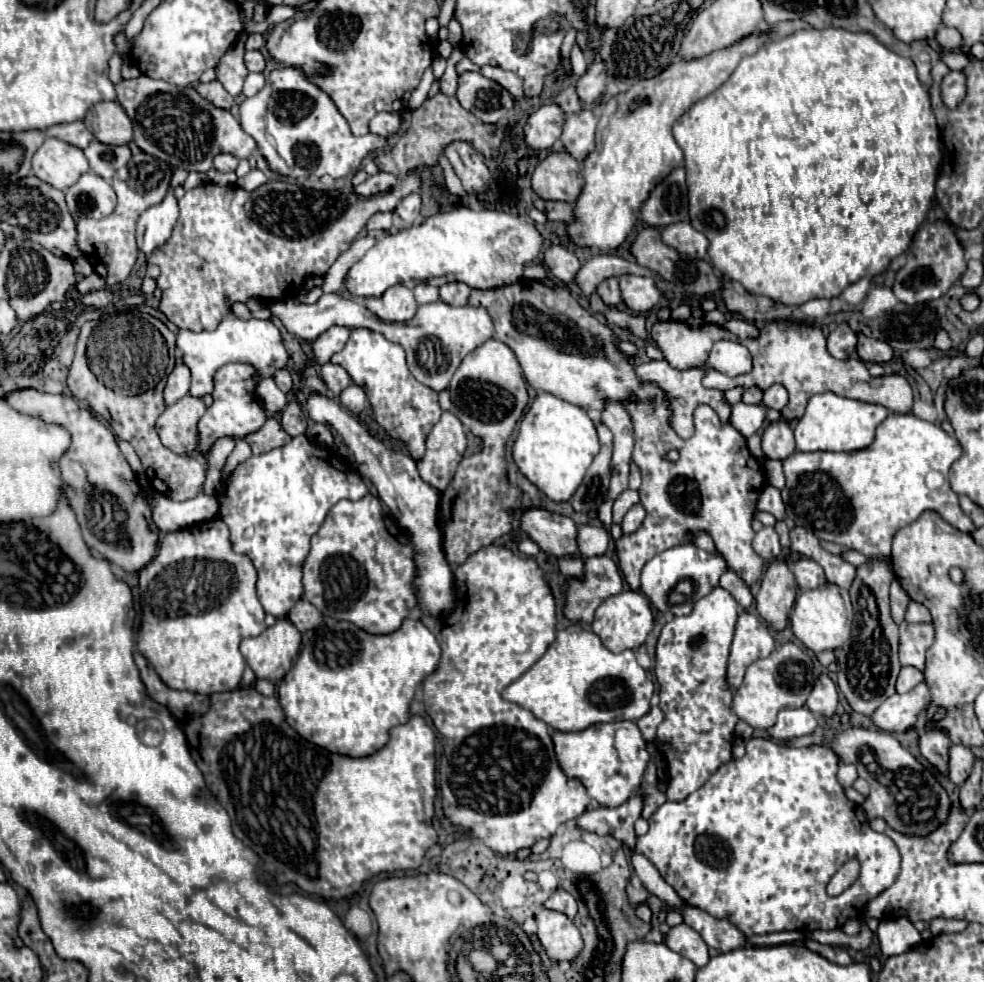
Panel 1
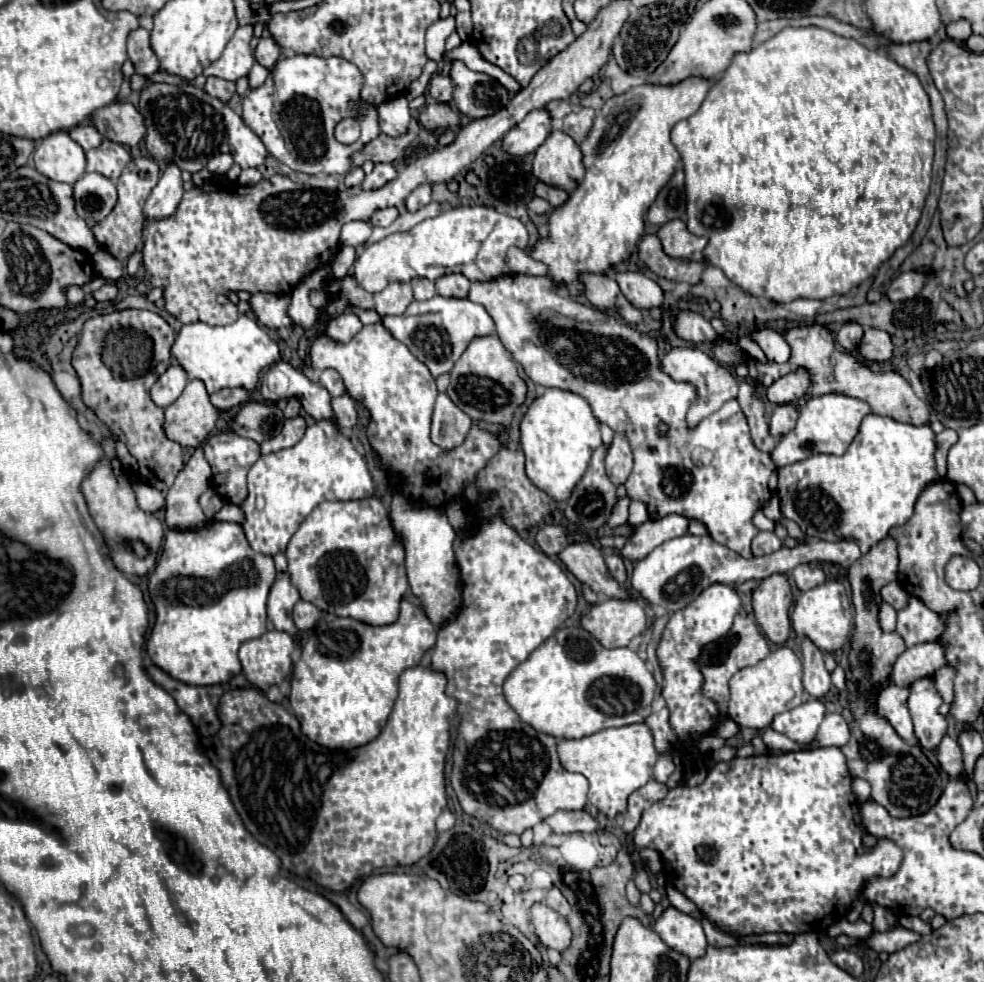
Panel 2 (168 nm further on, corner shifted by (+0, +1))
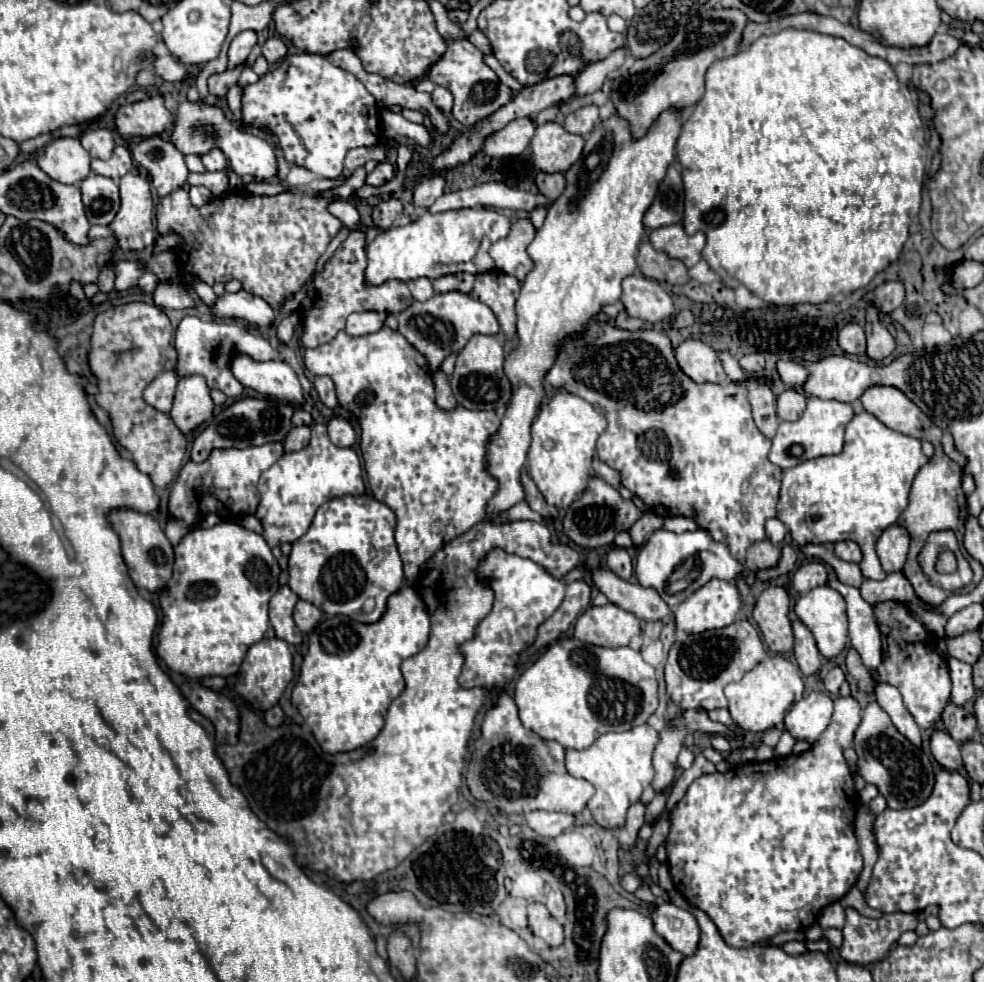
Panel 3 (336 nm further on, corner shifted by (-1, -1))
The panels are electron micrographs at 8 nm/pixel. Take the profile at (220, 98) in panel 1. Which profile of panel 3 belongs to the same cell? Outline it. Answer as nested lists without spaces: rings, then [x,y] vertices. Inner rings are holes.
[[[245,64],[233,68],[233,70],[225,70],[225,72],[221,72],[221,74],[211,74],[211,76],[209,76],[209,94],[217,96],[217,98],[225,96],[227,90],[239,80],[243,68],[245,68]]]

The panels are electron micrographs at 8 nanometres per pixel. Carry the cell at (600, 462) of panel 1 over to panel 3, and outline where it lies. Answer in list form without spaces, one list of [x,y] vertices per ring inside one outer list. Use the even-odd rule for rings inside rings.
[[[591,474],[589,484],[583,490],[581,498],[567,508],[567,514],[563,518],[563,530],[579,546],[585,546],[585,548],[605,546],[605,544],[613,542],[617,532],[629,530],[631,524],[641,518],[641,514],[643,512],[631,500],[625,500],[611,484],[607,484],[603,478]]]

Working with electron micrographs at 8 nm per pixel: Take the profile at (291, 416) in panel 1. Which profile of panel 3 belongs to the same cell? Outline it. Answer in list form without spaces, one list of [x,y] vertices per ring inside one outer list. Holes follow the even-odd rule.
[[[295,426],[283,440],[286,453],[305,448],[309,444],[309,436],[311,436],[311,428],[309,426]]]

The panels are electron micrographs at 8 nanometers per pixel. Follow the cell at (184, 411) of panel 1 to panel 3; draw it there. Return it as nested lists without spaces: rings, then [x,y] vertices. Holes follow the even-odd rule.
[[[189,376],[179,380],[173,410],[169,414],[175,426],[183,434],[189,434],[213,416],[213,408],[215,406],[209,396],[209,388],[205,386],[205,378]]]

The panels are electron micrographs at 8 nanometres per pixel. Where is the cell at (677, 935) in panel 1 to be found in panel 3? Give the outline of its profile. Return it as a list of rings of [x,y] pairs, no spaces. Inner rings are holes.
[[[661,902],[653,912],[655,932],[669,942],[669,946],[683,956],[693,956],[699,944],[697,918],[671,902]]]

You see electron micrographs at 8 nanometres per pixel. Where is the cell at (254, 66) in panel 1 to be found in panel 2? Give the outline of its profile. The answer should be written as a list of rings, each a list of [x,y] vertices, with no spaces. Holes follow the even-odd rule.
[[[260,38],[258,48],[256,48],[256,62],[272,70],[278,58],[280,58],[280,46],[274,42],[274,38]]]

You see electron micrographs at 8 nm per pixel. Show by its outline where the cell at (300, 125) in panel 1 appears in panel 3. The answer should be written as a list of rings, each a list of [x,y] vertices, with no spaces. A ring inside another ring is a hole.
[[[303,52],[287,55],[282,61],[275,70],[259,78],[259,82],[245,86],[243,120],[247,124],[269,126],[279,138],[287,162],[313,172],[315,180],[339,178],[343,174],[343,158],[347,150],[379,142],[381,128],[377,100],[365,90],[359,78],[333,66],[323,54]]]

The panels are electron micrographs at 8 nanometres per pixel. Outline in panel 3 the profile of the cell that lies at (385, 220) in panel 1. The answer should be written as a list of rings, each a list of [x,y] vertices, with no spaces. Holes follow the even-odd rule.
[[[389,198],[373,208],[373,222],[379,230],[389,230],[401,212],[403,212],[401,202],[397,198]]]

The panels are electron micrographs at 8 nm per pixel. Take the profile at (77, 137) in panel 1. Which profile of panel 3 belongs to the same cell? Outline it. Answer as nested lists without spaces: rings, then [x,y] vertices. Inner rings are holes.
[[[89,128],[81,138],[81,146],[91,154],[91,158],[107,160],[113,152],[113,134],[107,128]]]

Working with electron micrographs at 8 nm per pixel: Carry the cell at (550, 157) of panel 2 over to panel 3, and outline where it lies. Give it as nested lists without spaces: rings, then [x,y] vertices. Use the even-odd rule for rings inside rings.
[[[555,122],[537,126],[537,132],[531,140],[533,164],[547,174],[567,172],[569,166],[573,166],[573,162],[577,162],[581,156],[581,150],[583,138],[569,134],[561,124]]]

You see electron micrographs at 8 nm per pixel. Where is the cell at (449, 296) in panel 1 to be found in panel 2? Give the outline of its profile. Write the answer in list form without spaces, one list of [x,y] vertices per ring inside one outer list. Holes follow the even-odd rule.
[[[448,274],[436,280],[436,292],[440,296],[456,296],[456,298],[464,298],[468,296],[468,288],[470,288],[470,280],[462,274]]]

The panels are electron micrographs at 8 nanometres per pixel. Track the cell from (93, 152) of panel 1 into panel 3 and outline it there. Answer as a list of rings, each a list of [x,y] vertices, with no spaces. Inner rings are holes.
[[[115,146],[109,160],[91,160],[91,172],[93,174],[109,176],[115,182],[121,176],[125,176],[131,168],[133,168],[133,160],[131,160],[131,154],[129,154],[129,150],[125,146]]]

